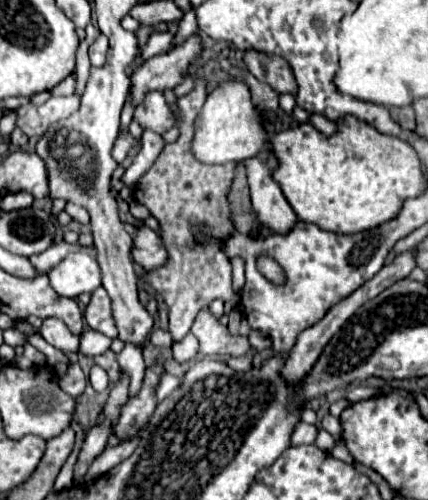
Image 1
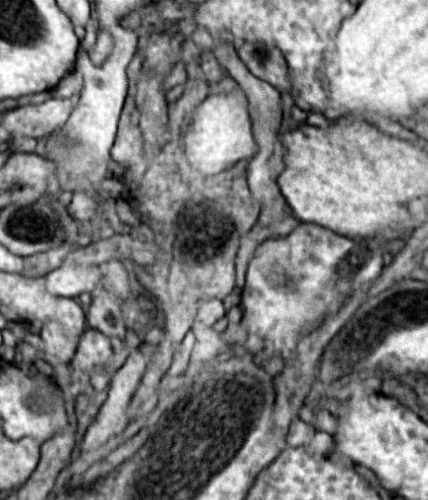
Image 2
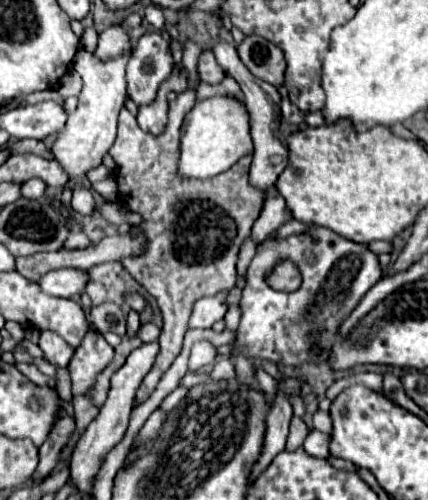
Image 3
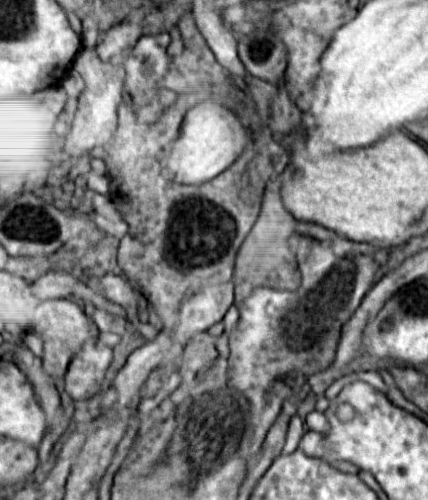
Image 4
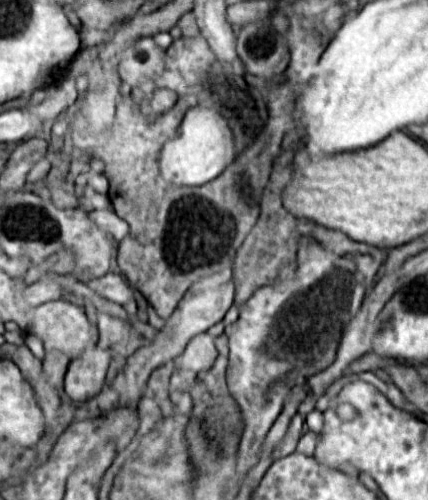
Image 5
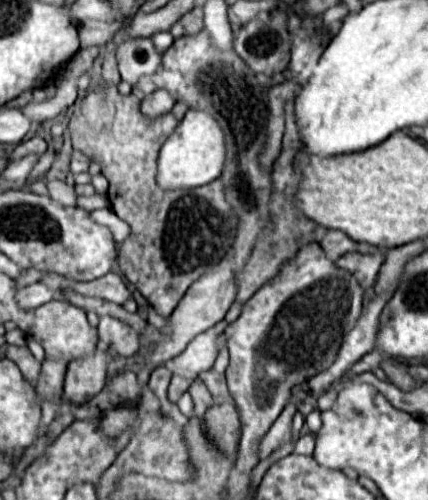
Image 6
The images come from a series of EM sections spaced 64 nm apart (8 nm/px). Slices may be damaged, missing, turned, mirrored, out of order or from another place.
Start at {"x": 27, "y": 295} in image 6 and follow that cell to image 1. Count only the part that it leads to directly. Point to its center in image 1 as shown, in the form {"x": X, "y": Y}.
{"x": 79, "y": 273}

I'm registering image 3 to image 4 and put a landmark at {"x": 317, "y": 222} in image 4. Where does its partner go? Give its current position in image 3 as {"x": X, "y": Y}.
{"x": 317, "y": 222}

